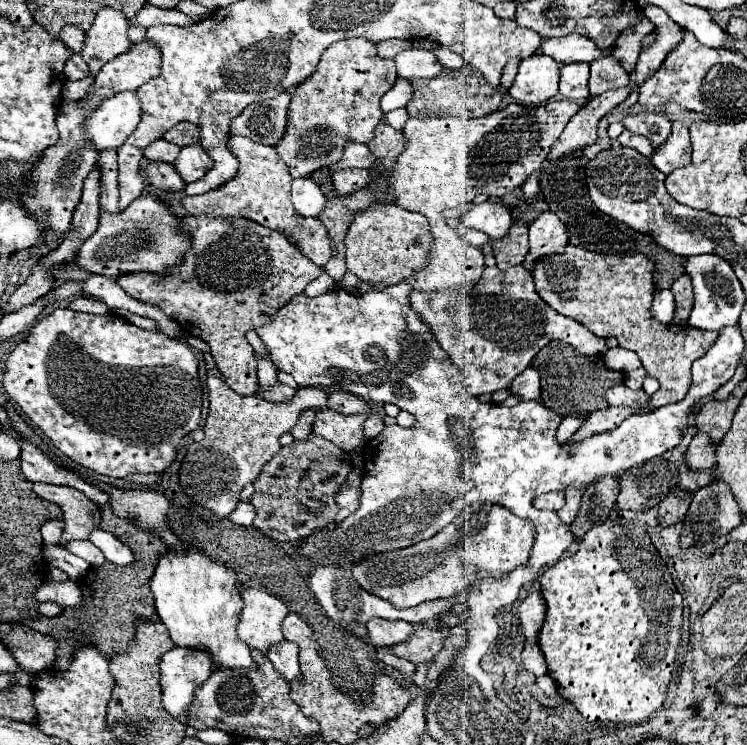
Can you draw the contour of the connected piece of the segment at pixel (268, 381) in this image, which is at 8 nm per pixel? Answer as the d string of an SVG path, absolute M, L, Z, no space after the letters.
M256 354L256 360L258 360L258 382L262 388L270 388L274 386L278 380L276 380L276 366L262 354Z

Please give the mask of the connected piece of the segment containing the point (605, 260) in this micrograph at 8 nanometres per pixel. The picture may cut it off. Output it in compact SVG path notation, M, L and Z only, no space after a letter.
M568 244L564 254L546 256L536 262L532 276L540 298L556 312L584 324L598 338L614 336L619 346L634 350L640 356L648 374L660 382L660 390L650 396L650 410L678 402L686 396L690 388L692 362L704 356L718 338L718 332L712 330L696 330L680 324L660 326L658 322L652 322L652 314L648 314L648 310L652 308L656 292L652 280L654 262L644 254L604 256Z

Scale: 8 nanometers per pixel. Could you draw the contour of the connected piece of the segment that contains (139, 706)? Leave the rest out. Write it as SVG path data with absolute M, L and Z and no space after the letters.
M136 622L134 644L126 652L110 658L110 674L116 680L112 702L124 702L124 714L128 714L128 718L144 718L144 714L166 714L162 706L158 660L172 646L174 642L162 622Z

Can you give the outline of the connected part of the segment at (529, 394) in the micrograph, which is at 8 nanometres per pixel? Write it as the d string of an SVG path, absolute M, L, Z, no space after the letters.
M526 368L522 374L518 374L510 388L514 396L520 396L520 400L536 400L542 402L540 398L540 374L534 368Z

